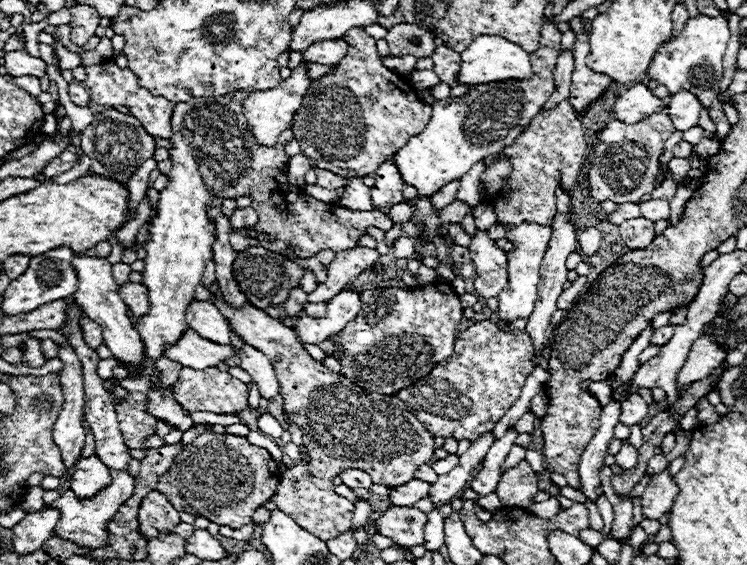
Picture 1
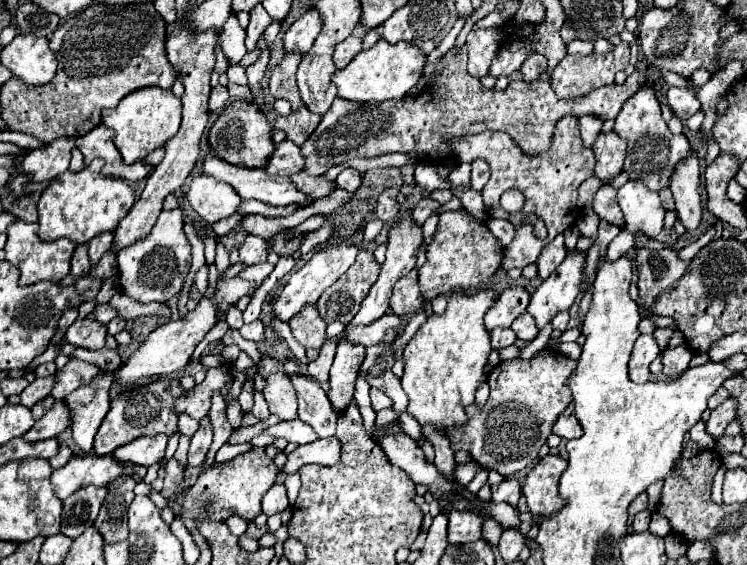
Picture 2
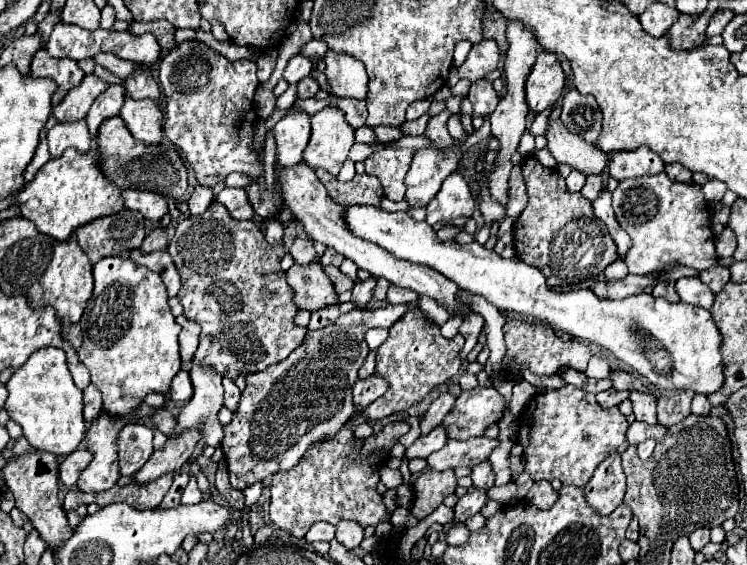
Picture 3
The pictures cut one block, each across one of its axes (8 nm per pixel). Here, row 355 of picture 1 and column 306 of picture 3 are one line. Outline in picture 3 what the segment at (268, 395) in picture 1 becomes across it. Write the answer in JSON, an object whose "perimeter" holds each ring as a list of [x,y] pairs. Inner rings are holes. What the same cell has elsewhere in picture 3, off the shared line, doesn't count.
{"perimeter":[[[296,238],[288,252],[292,254],[296,264],[310,264],[310,262],[316,260],[316,252],[314,252],[312,240],[308,240],[308,238]]]}

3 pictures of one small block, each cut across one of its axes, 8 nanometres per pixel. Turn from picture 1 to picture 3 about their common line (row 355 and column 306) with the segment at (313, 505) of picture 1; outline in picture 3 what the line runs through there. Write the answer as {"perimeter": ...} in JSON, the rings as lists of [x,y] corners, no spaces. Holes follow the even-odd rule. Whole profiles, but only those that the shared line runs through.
{"perimeter":[[[318,260],[300,266],[294,264],[288,270],[288,284],[294,290],[294,302],[300,310],[318,310],[326,304],[336,304],[338,294],[330,284],[330,278],[324,274],[322,264]]]}

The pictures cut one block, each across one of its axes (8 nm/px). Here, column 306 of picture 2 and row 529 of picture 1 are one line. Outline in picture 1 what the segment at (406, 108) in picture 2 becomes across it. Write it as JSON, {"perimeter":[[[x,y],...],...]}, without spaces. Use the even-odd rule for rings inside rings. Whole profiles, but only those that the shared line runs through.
{"perimeter":[[[150,492],[142,502],[138,510],[138,524],[140,532],[146,540],[156,538],[160,532],[172,532],[172,528],[180,522],[176,508],[168,504],[168,500],[160,492]]]}

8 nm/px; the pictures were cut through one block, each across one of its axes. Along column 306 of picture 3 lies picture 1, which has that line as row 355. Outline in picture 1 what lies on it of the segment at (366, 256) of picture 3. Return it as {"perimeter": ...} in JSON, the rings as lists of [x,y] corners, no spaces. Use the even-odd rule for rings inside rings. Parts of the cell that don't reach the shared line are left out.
{"perimeter":[[[188,330],[182,336],[182,340],[176,342],[176,346],[166,350],[166,356],[170,360],[180,362],[182,366],[188,366],[194,370],[204,370],[204,368],[218,366],[218,364],[226,362],[228,358],[232,358],[234,348],[224,346],[224,344],[212,344],[210,340],[204,340],[204,338],[196,336],[196,332]]]}

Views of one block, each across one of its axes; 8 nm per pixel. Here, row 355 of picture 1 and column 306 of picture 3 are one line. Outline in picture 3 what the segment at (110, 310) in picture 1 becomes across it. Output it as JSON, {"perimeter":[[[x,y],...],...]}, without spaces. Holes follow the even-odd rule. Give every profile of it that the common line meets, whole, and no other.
{"perimeter":[[[288,112],[274,126],[278,164],[294,166],[302,160],[302,150],[310,140],[310,116],[306,112]]]}

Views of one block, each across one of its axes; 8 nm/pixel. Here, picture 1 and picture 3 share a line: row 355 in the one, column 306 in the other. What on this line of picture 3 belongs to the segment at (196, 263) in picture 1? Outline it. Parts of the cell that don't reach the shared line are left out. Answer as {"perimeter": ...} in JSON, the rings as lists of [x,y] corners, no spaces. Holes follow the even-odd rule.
{"perimeter":[[[324,108],[312,116],[312,136],[304,150],[304,162],[310,168],[322,168],[338,176],[348,150],[354,144],[354,128],[338,108]]]}

